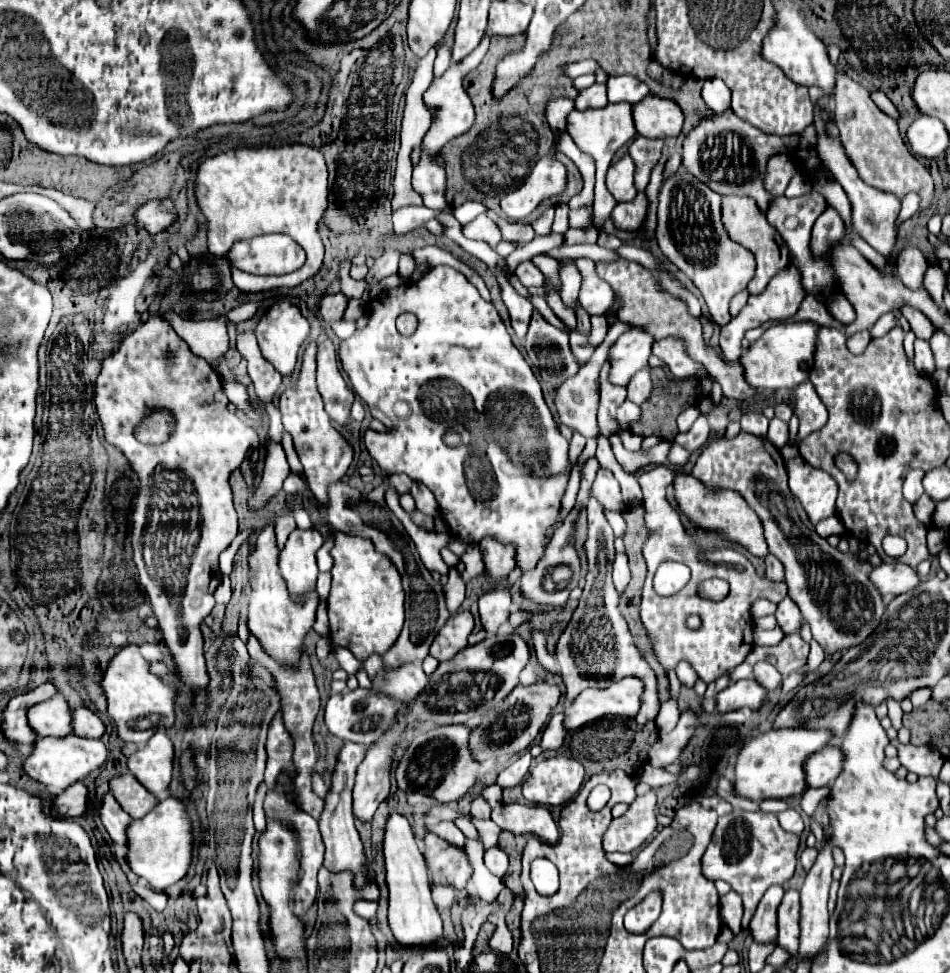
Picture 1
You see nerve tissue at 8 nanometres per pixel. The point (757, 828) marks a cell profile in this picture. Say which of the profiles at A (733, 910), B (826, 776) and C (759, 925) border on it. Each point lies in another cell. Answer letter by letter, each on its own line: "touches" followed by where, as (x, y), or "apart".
A: touches (743, 906)
B: apart
C: touches (759, 902)

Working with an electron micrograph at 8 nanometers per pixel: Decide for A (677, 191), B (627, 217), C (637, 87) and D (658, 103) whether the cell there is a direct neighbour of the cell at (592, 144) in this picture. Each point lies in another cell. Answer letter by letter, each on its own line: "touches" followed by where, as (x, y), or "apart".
A: apart
B: touches (612, 209)
C: touches (622, 101)
D: touches (634, 121)

